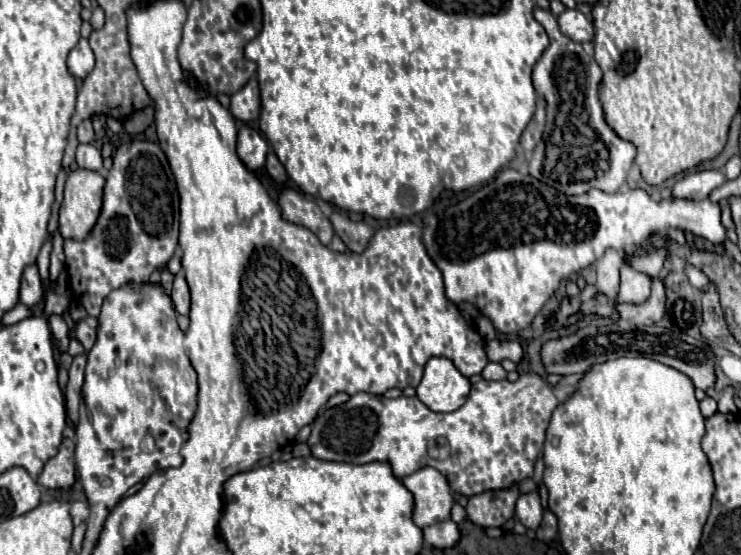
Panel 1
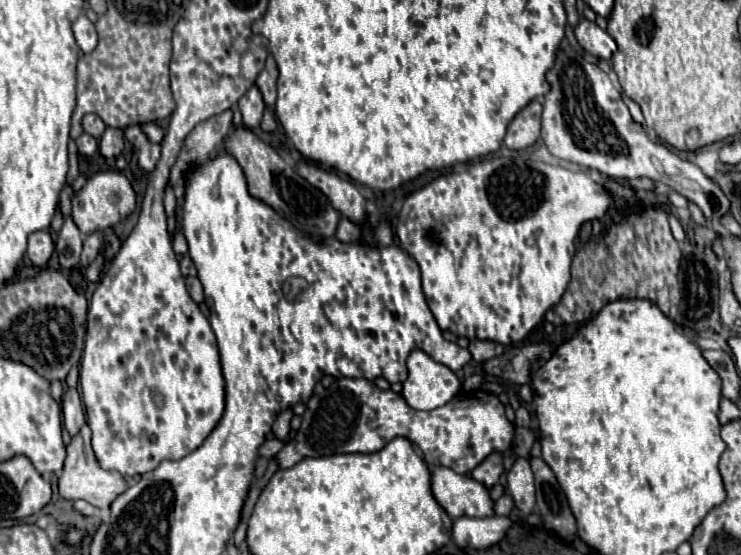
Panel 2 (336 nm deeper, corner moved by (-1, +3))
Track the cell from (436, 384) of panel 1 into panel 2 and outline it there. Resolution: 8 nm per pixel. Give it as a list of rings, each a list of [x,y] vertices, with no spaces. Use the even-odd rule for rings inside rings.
[[[413,350],[407,358],[407,380],[403,382],[403,398],[415,410],[433,410],[447,404],[461,388],[459,378],[445,364],[435,362],[421,350]]]

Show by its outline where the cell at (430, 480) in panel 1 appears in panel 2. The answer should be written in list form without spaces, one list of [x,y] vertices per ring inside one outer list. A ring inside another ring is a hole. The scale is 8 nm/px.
[[[437,466],[433,470],[431,488],[437,502],[447,510],[451,518],[495,516],[489,488],[471,476],[461,476],[451,468]]]

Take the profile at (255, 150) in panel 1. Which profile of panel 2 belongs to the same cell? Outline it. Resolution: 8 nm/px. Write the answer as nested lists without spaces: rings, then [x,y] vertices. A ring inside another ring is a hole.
[[[255,84],[245,92],[245,96],[241,96],[239,110],[243,114],[243,122],[245,122],[247,128],[257,128],[259,126],[263,110],[265,110],[265,102],[263,102],[263,96],[261,96],[261,92]]]

